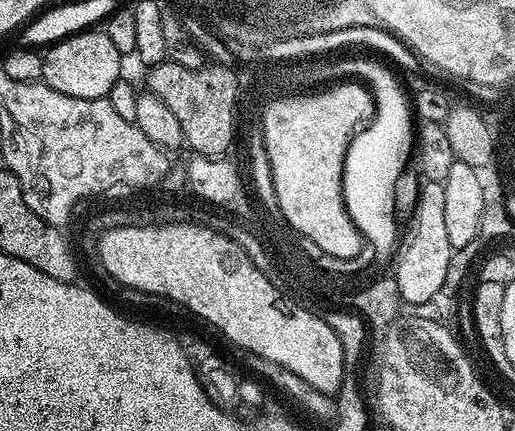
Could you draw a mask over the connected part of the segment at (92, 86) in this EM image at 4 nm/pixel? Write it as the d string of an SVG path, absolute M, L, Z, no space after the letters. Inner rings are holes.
M88 28L53 43L43 54L43 80L63 96L104 98L122 77L123 56L111 44L104 29Z

